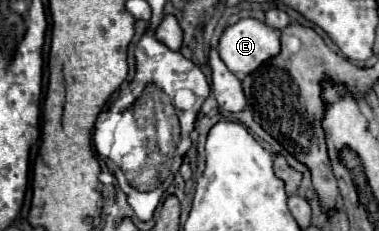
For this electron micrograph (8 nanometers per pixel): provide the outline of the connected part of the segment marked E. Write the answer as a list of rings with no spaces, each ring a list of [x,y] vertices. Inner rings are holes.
[[[240,19],[230,25],[218,43],[220,59],[240,79],[280,53],[280,33],[258,19]]]

